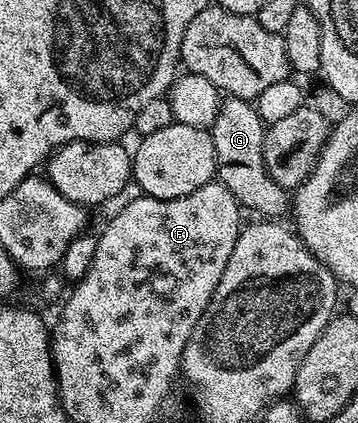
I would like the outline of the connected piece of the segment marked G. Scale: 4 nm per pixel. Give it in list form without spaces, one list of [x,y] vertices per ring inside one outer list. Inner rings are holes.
[[[228,96],[222,100],[220,113],[209,129],[217,163],[218,182],[231,190],[242,208],[258,211],[261,217],[281,217],[291,207],[291,195],[267,173],[263,161],[263,141],[266,123],[262,121],[256,106],[250,100]]]

